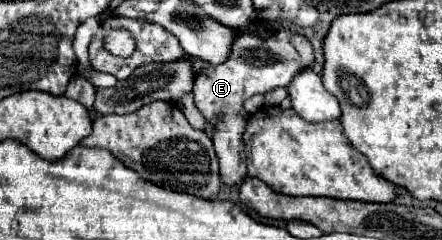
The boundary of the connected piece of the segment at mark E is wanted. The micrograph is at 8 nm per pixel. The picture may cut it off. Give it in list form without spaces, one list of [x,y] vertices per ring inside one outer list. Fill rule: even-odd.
[[[278,30],[274,36],[262,40],[252,34],[238,34],[230,46],[230,56],[222,64],[208,64],[196,78],[194,104],[202,116],[216,128],[214,148],[220,158],[220,174],[226,184],[240,184],[246,176],[246,150],[244,150],[244,128],[248,112],[244,110],[244,100],[254,94],[266,94],[272,88],[288,86],[296,70],[310,66],[314,62],[312,46],[300,34],[290,30]]]

